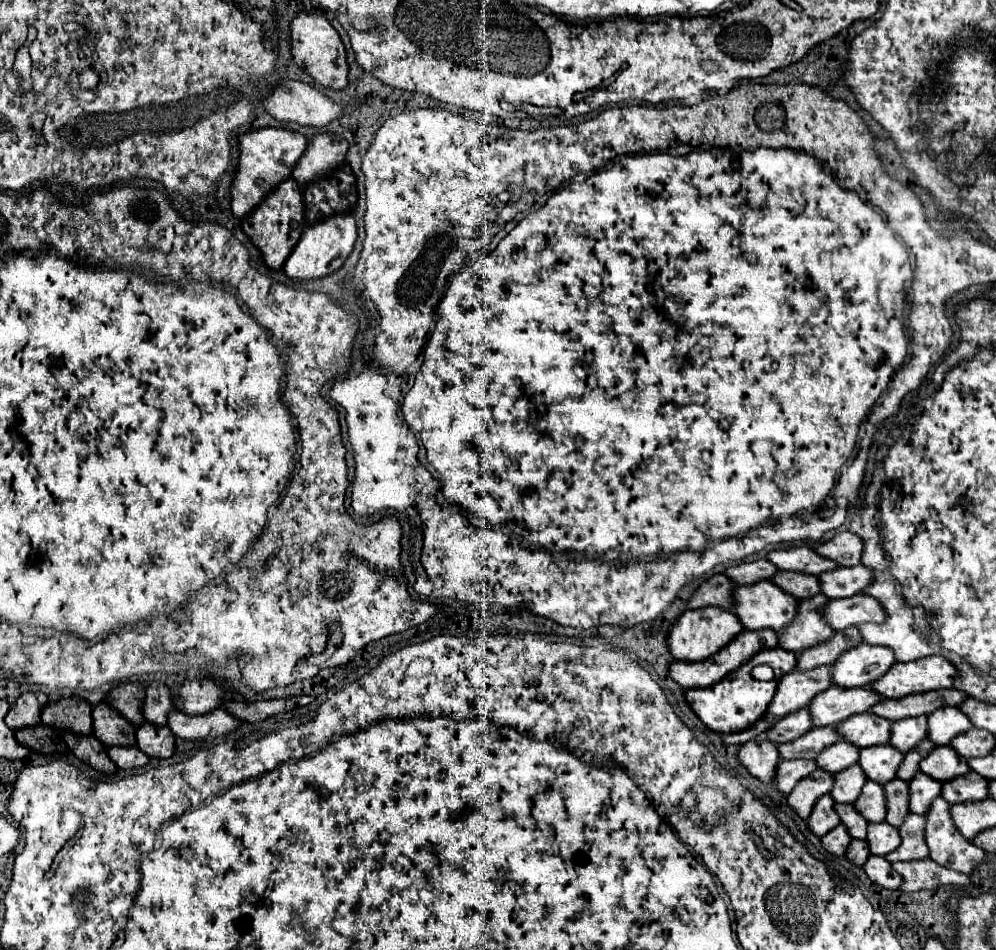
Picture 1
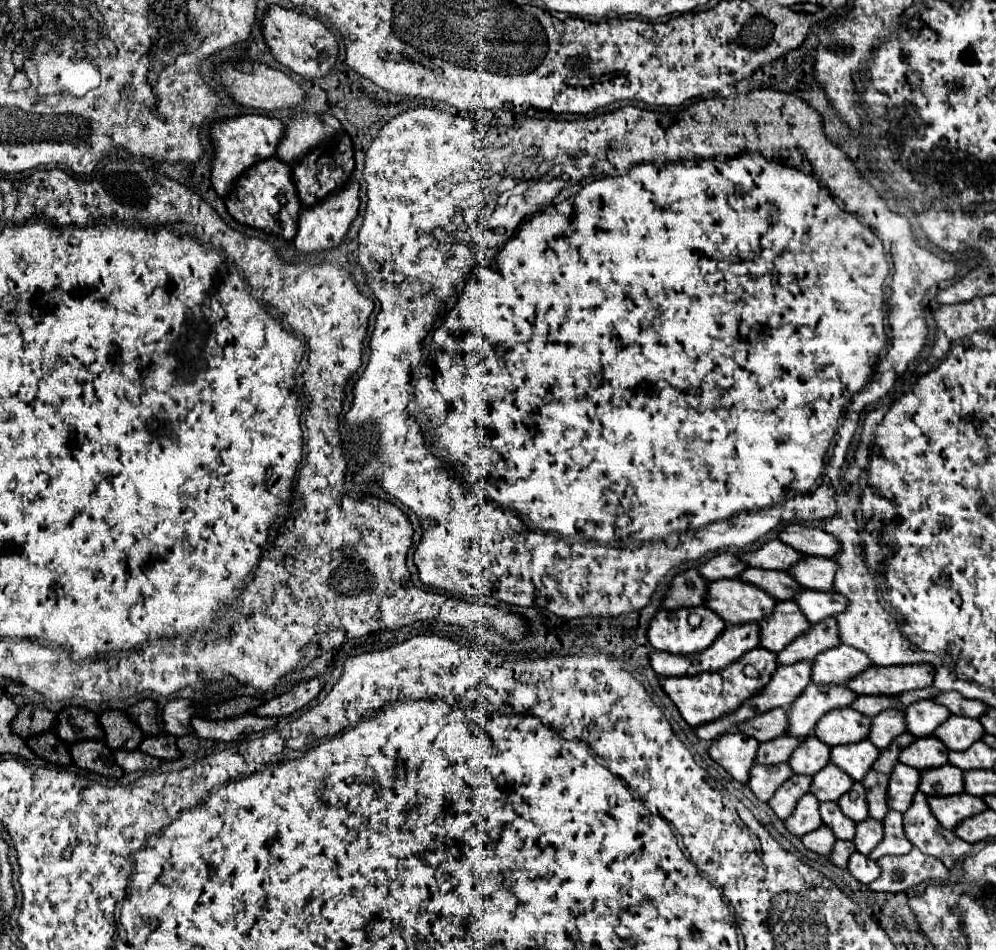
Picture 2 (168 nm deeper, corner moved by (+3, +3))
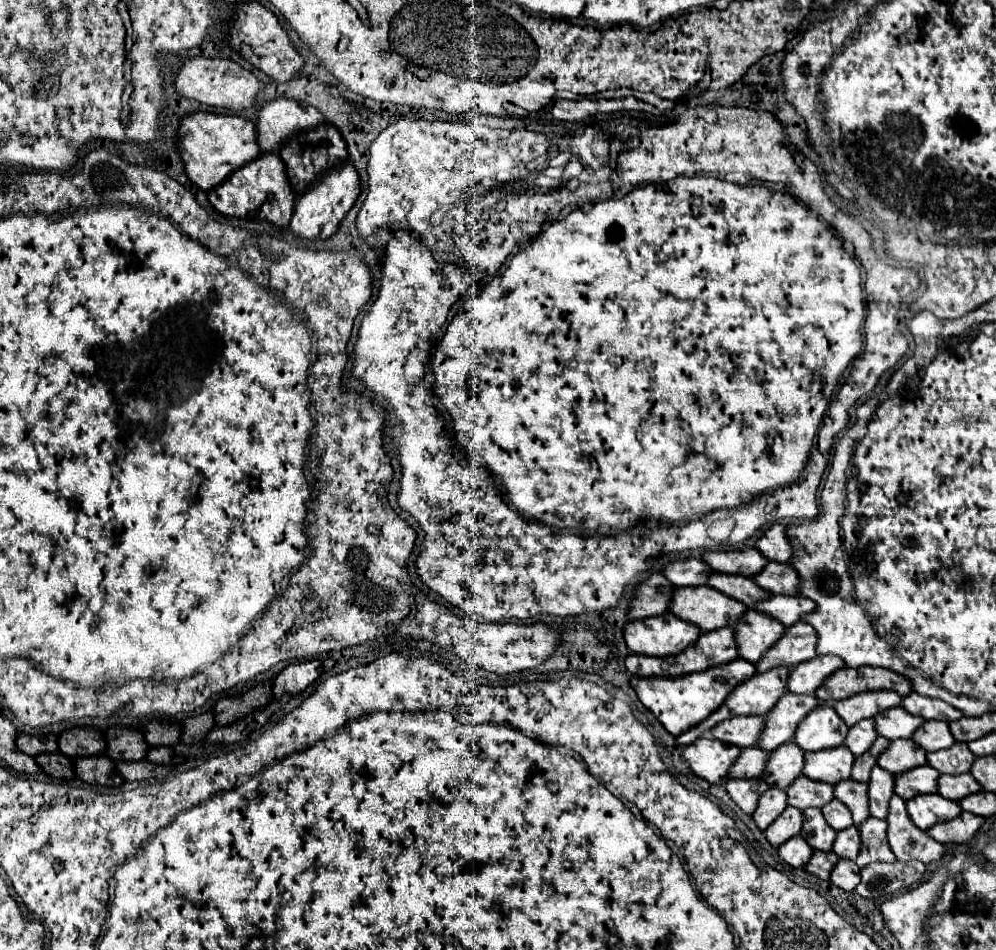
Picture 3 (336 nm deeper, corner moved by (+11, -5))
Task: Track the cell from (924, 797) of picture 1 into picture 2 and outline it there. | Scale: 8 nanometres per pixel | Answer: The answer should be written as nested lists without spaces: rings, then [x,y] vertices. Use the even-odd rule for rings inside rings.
[[[897,763],[897,767],[893,767],[893,775],[889,775],[887,787],[889,809],[905,813],[917,789],[919,789],[919,771],[913,767],[905,767],[903,763]]]

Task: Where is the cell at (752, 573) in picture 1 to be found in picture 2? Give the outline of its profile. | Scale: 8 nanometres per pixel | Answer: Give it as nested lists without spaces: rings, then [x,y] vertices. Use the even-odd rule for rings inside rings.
[[[717,553],[711,559],[707,559],[703,565],[699,565],[697,571],[705,575],[705,579],[715,581],[715,579],[727,579],[727,577],[737,577],[747,565],[739,561],[731,553]]]

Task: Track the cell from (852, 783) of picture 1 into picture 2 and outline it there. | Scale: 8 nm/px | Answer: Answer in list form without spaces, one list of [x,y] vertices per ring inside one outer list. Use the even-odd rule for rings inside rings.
[[[829,763],[821,771],[817,771],[817,775],[811,777],[811,793],[819,801],[837,801],[843,793],[851,789],[853,783],[855,781],[849,775],[845,775],[845,771]]]

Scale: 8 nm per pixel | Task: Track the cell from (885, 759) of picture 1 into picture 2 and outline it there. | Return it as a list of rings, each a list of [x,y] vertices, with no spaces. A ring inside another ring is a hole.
[[[865,739],[859,743],[831,747],[829,761],[833,765],[837,765],[839,769],[843,769],[853,781],[861,781],[865,771],[871,769],[877,755],[879,755],[879,749],[873,747],[873,743],[869,739]]]

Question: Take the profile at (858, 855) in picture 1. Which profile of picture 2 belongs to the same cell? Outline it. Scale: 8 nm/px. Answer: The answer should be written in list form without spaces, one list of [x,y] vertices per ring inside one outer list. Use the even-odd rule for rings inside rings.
[[[835,841],[833,851],[829,853],[829,861],[841,869],[847,869],[847,861],[853,851],[855,851],[853,841]]]

